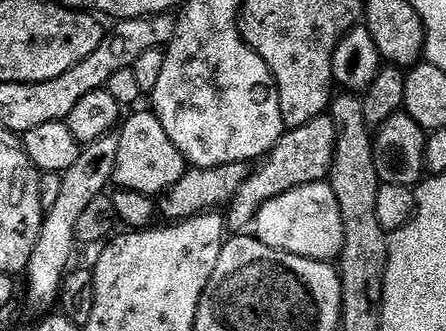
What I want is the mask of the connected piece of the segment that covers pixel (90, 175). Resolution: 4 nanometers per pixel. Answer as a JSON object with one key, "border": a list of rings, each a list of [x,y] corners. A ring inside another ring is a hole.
{"border":[[[113,134],[98,138],[98,142],[85,144],[78,154],[78,162],[63,172],[58,190],[58,202],[47,209],[44,221],[38,234],[38,242],[34,242],[34,254],[30,254],[30,262],[26,269],[28,276],[28,304],[39,314],[48,314],[57,307],[60,298],[60,287],[64,277],[73,263],[72,251],[78,248],[74,226],[78,226],[78,217],[84,213],[86,206],[94,202],[94,198],[105,195],[107,184],[113,183],[114,166],[118,162],[119,135]]]}

